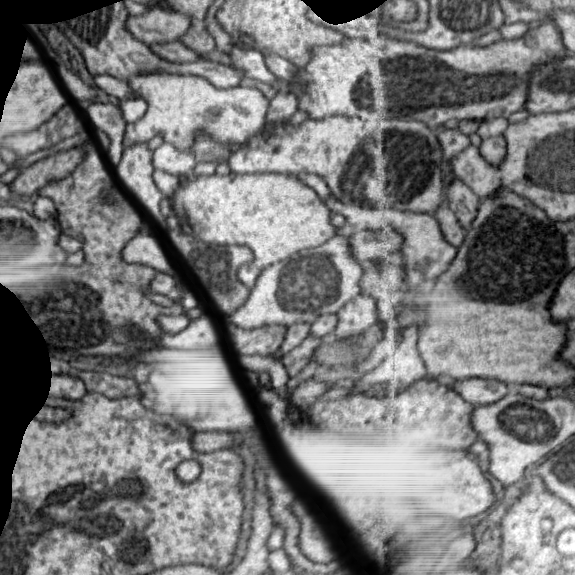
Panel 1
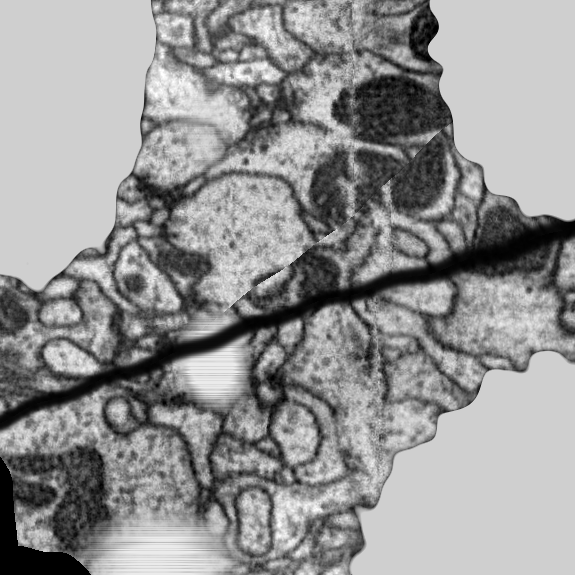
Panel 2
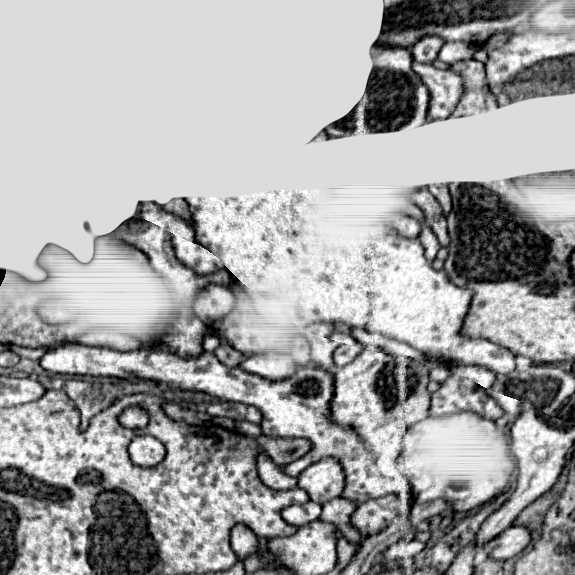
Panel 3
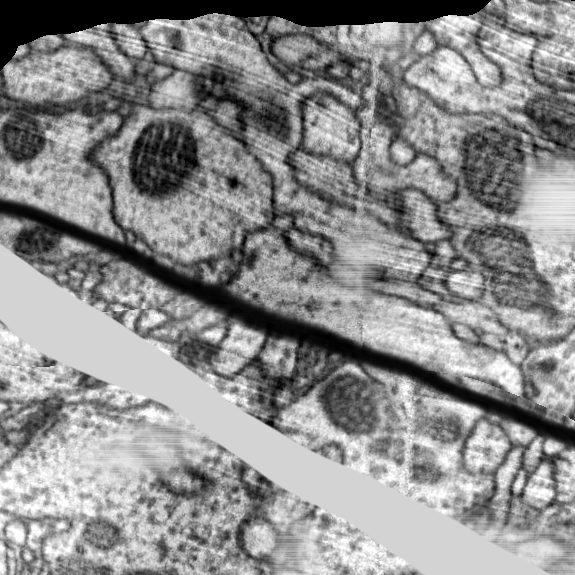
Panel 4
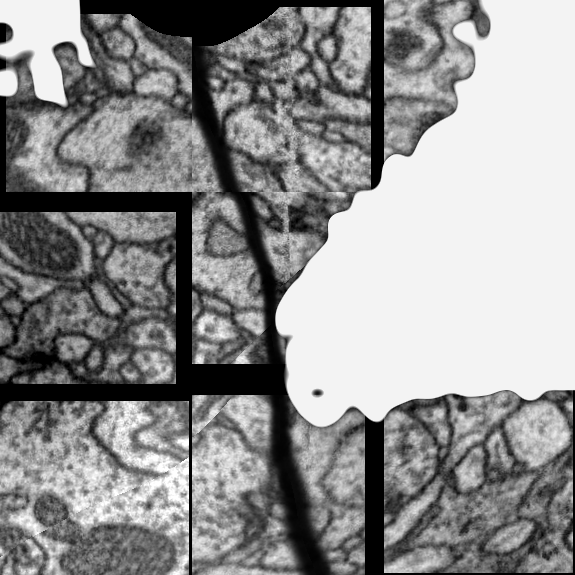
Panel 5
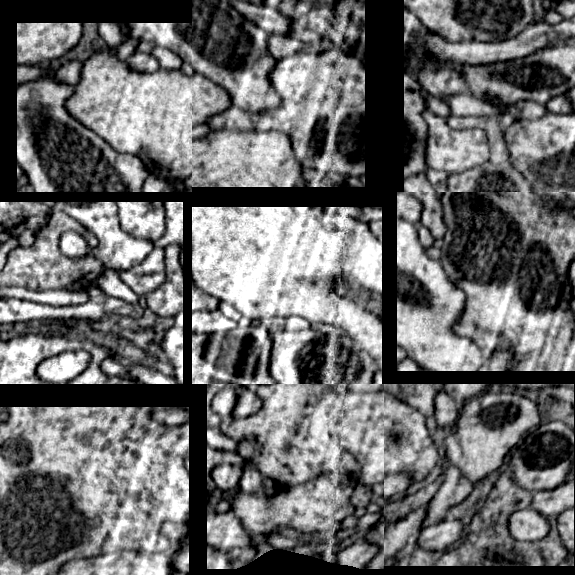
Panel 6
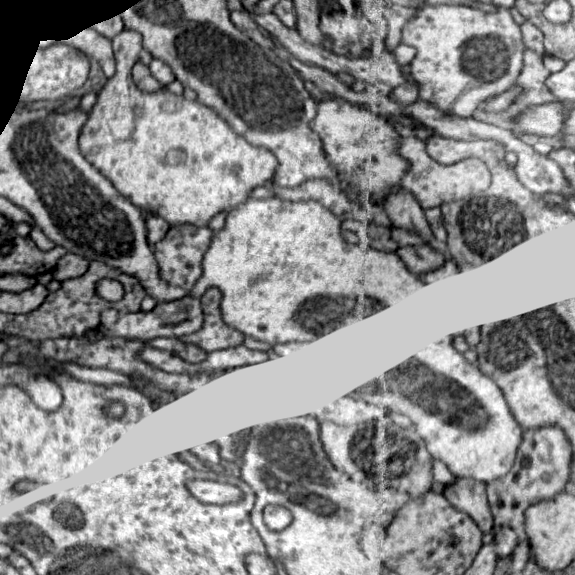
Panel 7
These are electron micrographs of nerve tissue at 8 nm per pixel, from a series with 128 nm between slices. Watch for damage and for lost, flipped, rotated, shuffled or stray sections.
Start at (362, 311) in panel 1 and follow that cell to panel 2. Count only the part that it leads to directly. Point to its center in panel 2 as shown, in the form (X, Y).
(334, 363)

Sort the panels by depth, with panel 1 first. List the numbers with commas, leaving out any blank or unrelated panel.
1, 2, 3, 6, 7, 5, 4

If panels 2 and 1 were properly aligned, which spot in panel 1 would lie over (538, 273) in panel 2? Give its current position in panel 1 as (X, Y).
(563, 298)

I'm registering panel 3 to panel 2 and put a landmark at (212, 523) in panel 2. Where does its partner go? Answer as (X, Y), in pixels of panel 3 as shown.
(241, 555)

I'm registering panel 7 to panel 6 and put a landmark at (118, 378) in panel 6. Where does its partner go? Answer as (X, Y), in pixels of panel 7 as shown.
(169, 462)

